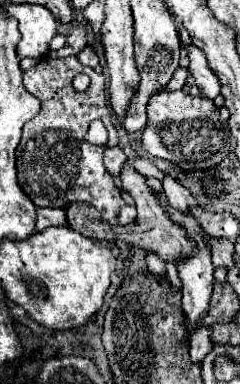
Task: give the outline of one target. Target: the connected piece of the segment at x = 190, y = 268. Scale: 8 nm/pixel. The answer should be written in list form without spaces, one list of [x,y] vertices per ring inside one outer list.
[[[190,235],[198,243],[196,257],[178,265],[182,287],[182,311],[186,315],[188,327],[196,327],[196,321],[208,315],[208,305],[214,287],[214,265],[210,261],[210,251],[200,235]]]

